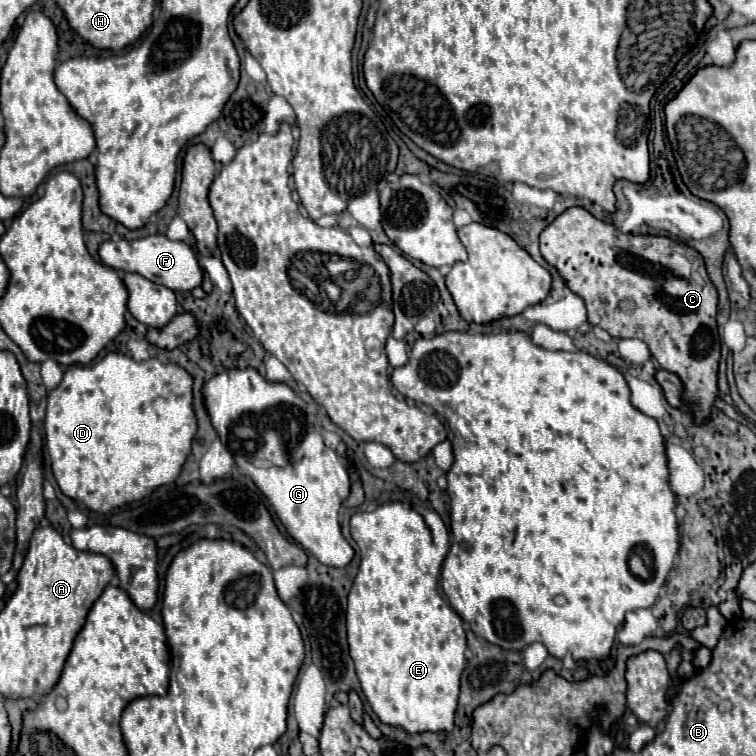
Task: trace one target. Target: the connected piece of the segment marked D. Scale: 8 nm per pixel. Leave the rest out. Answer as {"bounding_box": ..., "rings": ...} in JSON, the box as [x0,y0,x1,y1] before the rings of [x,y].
{"bounding_box":[44,353,198,513],"rings":[[[108,353],[92,365],[70,365],[66,369],[60,385],[56,389],[52,389],[46,397],[44,433],[46,433],[46,449],[52,459],[52,473],[56,477],[56,483],[64,495],[72,497],[78,503],[84,503],[90,511],[98,511],[98,513],[108,513],[114,507],[122,507],[132,501],[140,501],[140,499],[148,497],[156,487],[172,483],[180,475],[180,469],[190,453],[190,445],[196,435],[196,429],[198,429],[198,425],[196,425],[194,407],[192,407],[192,377],[190,377],[190,373],[186,369],[182,369],[180,365],[162,363],[160,359],[134,361],[132,357],[126,357],[122,353]]]}

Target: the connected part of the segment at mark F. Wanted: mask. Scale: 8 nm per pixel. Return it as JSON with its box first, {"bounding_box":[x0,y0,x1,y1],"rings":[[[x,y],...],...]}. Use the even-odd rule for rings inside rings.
{"bounding_box":[98,235,204,291],"rings":[[[148,235],[144,239],[134,241],[104,241],[98,253],[104,265],[124,273],[138,273],[158,285],[166,285],[172,291],[192,291],[194,287],[202,285],[204,271],[192,247],[184,241],[170,241],[166,235]]]}

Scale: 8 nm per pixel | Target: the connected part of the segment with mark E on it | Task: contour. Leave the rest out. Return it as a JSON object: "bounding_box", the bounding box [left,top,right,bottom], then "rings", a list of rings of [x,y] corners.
{"bounding_box":[346,501,466,733],"rings":[[[400,501],[394,503],[386,503],[376,507],[370,513],[354,513],[350,519],[350,533],[352,539],[358,543],[360,547],[360,571],[354,579],[354,585],[350,589],[348,595],[348,613],[346,613],[346,627],[348,627],[348,645],[350,645],[350,657],[354,659],[356,665],[356,673],[362,685],[362,691],[366,695],[366,701],[370,703],[372,711],[378,715],[378,719],[382,723],[388,725],[396,725],[406,729],[408,733],[422,733],[422,731],[452,731],[454,727],[454,715],[456,715],[456,707],[458,707],[458,693],[460,693],[460,677],[462,671],[466,667],[466,631],[462,625],[462,617],[450,607],[450,603],[440,595],[438,591],[438,577],[440,577],[440,569],[442,569],[442,561],[450,549],[450,535],[448,529],[444,525],[444,521],[440,519],[440,515],[436,511],[430,509],[430,527],[428,527],[428,515],[424,517],[420,511],[414,509]]]}

